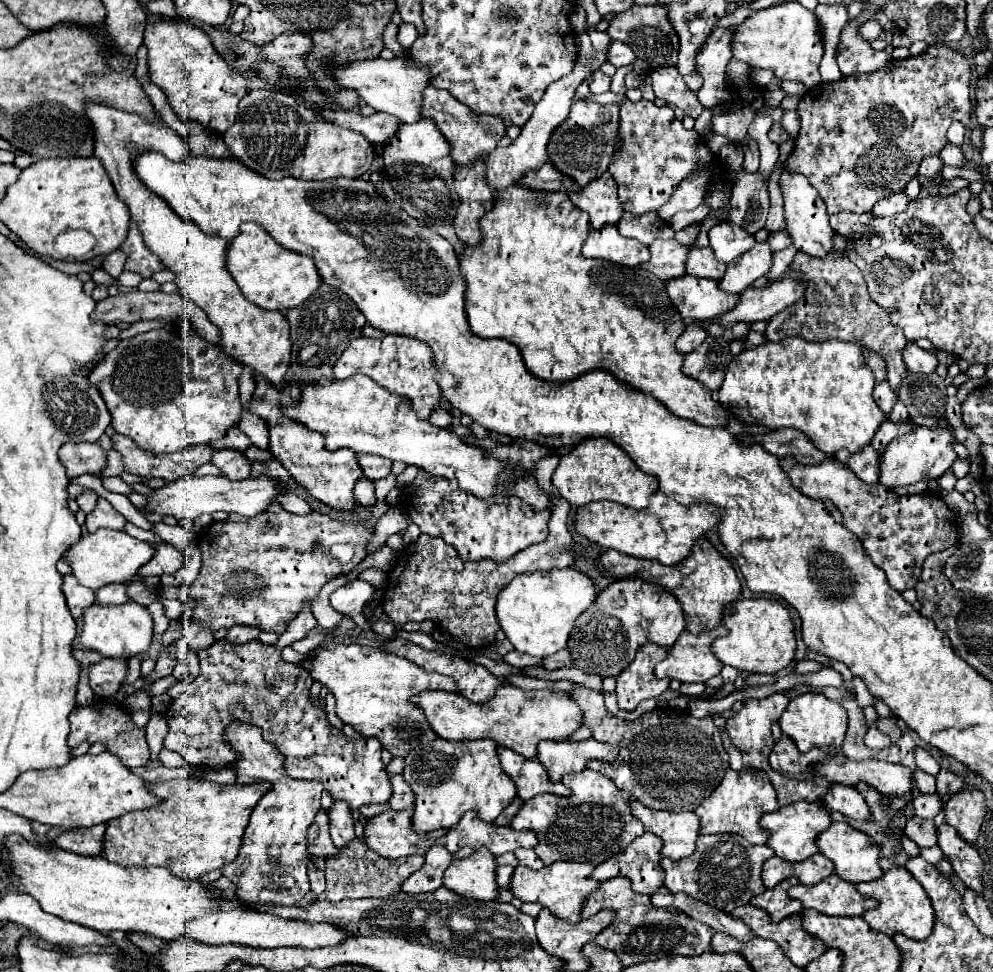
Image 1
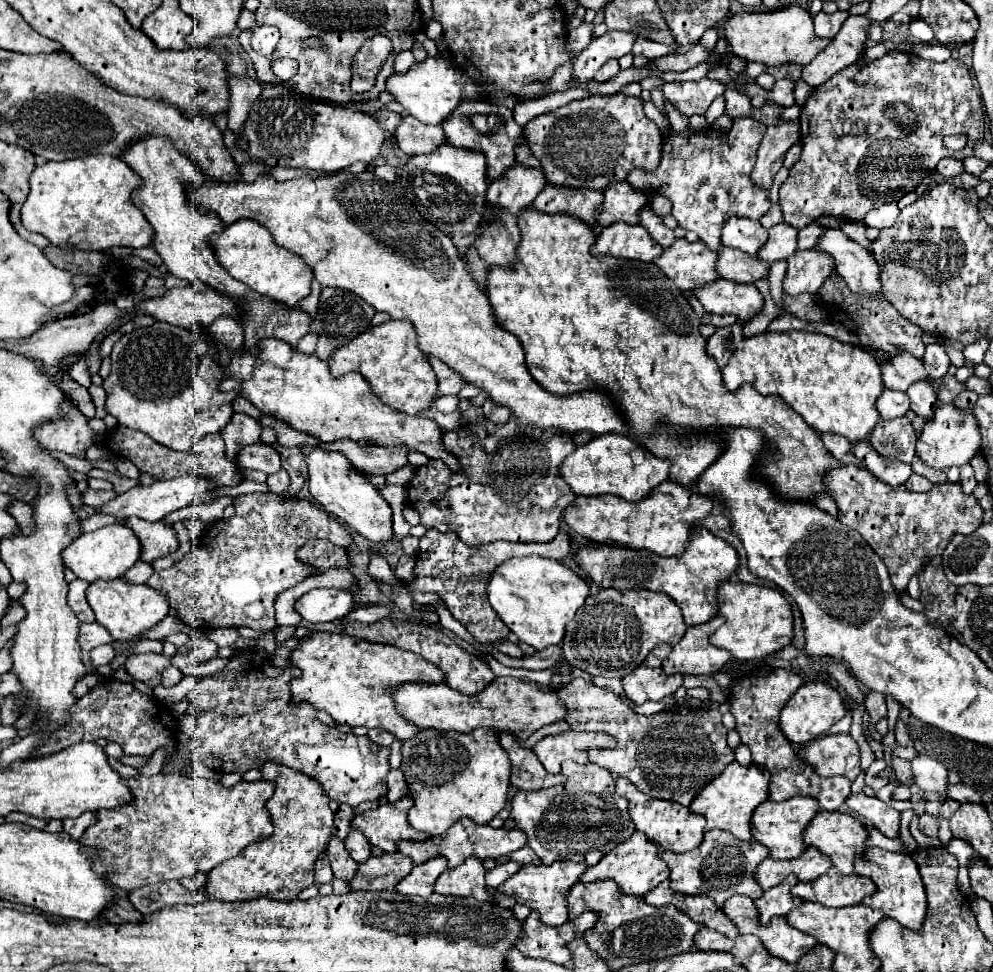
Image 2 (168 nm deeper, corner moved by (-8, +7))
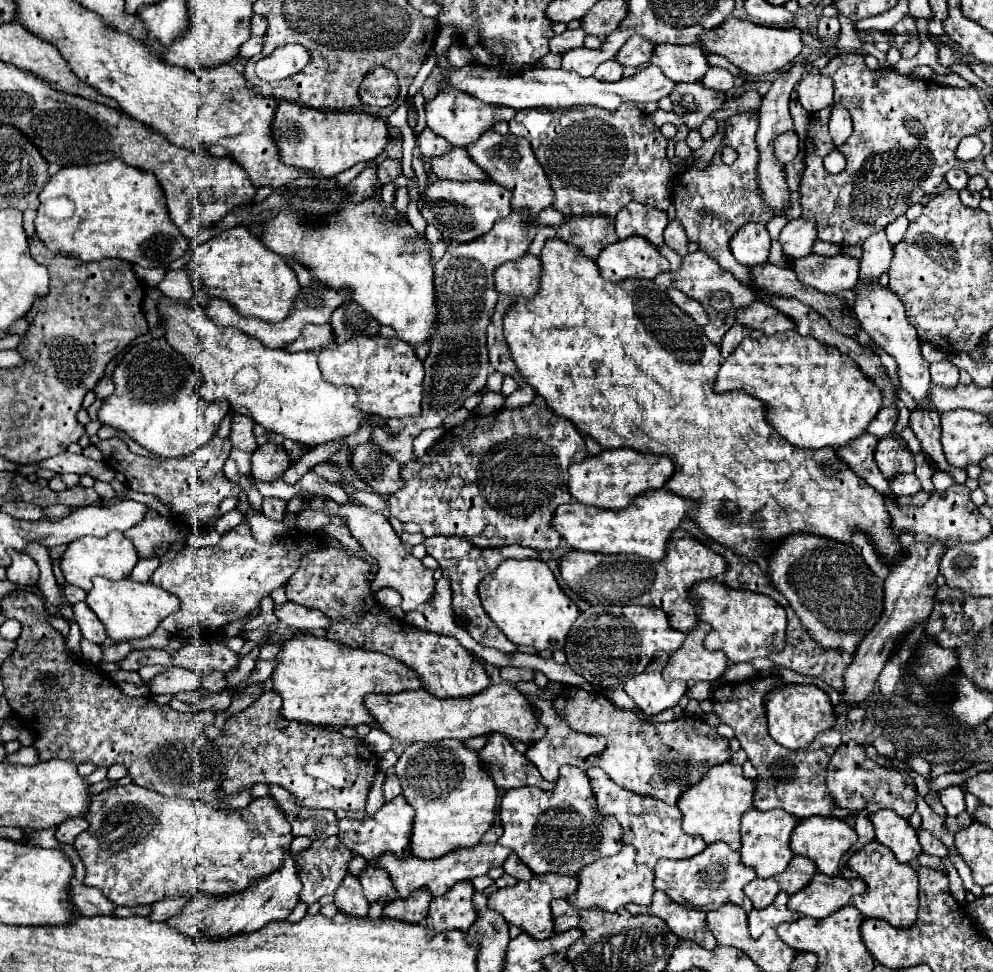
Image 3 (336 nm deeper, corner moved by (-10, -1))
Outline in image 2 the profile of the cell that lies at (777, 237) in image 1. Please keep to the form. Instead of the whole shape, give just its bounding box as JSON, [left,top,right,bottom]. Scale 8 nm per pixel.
[797,222,821,250]

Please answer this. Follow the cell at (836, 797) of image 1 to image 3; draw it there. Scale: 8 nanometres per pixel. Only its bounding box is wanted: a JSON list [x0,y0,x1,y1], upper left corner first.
[869,810,923,864]

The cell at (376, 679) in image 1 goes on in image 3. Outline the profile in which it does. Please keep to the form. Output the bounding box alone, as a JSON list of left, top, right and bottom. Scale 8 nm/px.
[271,636,421,726]

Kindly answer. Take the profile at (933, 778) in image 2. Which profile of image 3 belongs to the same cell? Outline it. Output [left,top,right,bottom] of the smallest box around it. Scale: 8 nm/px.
[939,786,965,816]

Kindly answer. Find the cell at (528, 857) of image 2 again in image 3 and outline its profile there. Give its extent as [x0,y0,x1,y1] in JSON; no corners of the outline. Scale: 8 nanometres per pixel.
[503,854,533,880]

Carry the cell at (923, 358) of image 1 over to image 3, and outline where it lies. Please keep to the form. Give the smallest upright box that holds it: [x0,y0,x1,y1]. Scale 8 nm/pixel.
[931,362,959,388]

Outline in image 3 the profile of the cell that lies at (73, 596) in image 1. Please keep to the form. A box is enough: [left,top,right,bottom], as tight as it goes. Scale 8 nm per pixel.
[73,602,105,644]

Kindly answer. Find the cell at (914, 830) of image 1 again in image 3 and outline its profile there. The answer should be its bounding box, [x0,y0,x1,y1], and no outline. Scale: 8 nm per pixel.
[919,830,947,858]

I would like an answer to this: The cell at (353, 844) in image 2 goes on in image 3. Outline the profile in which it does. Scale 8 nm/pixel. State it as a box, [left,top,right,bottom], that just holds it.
[359,862,397,904]

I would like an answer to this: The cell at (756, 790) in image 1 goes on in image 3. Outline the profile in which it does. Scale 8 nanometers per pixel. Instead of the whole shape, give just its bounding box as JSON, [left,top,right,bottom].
[677,762,755,850]

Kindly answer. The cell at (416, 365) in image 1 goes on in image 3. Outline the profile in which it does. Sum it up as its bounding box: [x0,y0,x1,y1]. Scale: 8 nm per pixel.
[319,338,423,420]

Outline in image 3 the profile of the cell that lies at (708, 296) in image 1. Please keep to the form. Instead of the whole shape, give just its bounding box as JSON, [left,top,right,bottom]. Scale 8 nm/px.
[737,300,797,334]

